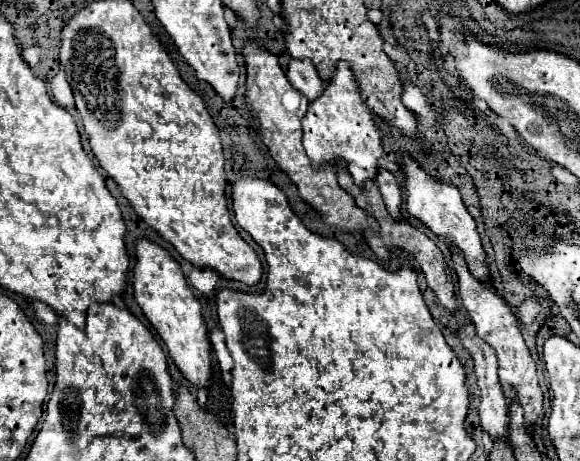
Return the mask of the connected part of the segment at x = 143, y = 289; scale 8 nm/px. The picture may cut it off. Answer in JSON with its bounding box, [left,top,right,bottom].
[134,242,212,388]

